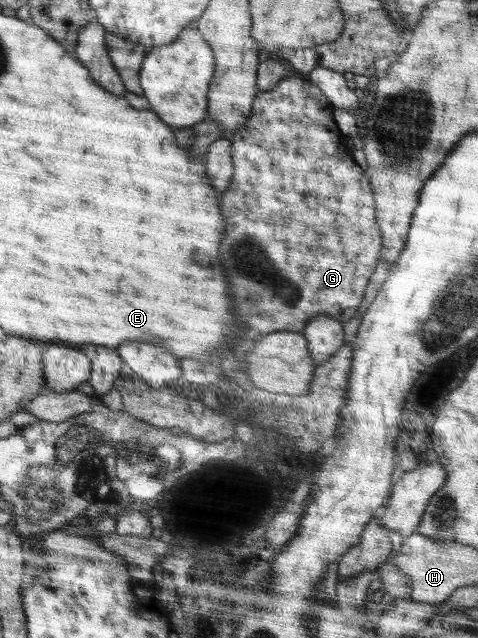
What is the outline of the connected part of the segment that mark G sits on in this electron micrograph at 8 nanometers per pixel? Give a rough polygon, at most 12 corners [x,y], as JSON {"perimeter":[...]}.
{"perimeter":[[301,74],[230,138],[242,336],[355,316],[381,258],[368,176]]}

